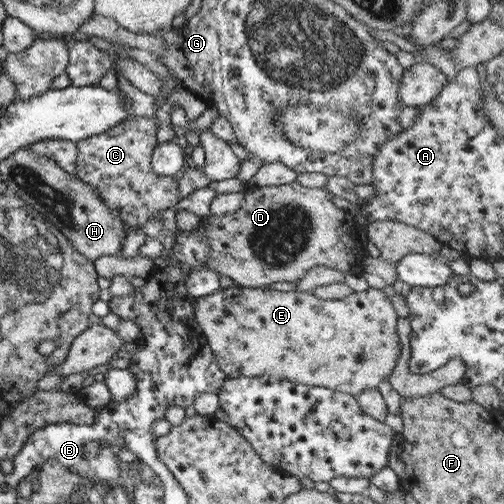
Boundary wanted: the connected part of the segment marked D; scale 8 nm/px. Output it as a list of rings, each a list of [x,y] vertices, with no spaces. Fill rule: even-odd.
[[[295,181],[279,186],[246,186],[243,204],[241,204],[235,212],[219,216],[209,214],[209,217],[207,217],[207,225],[205,225],[205,242],[207,242],[209,253],[207,253],[207,261],[200,267],[209,268],[209,270],[216,272],[219,276],[227,276],[227,278],[231,278],[231,280],[237,283],[238,286],[247,288],[269,286],[272,282],[277,281],[297,282],[297,279],[301,278],[301,275],[305,274],[305,272],[314,266],[327,266],[331,269],[341,270],[341,272],[350,272],[350,268],[352,267],[353,262],[355,262],[355,257],[353,255],[355,254],[356,249],[358,249],[357,224],[354,221],[352,214],[344,212],[343,209],[337,208],[337,206],[331,202],[331,197],[332,195],[326,188],[307,188],[299,185]]]

